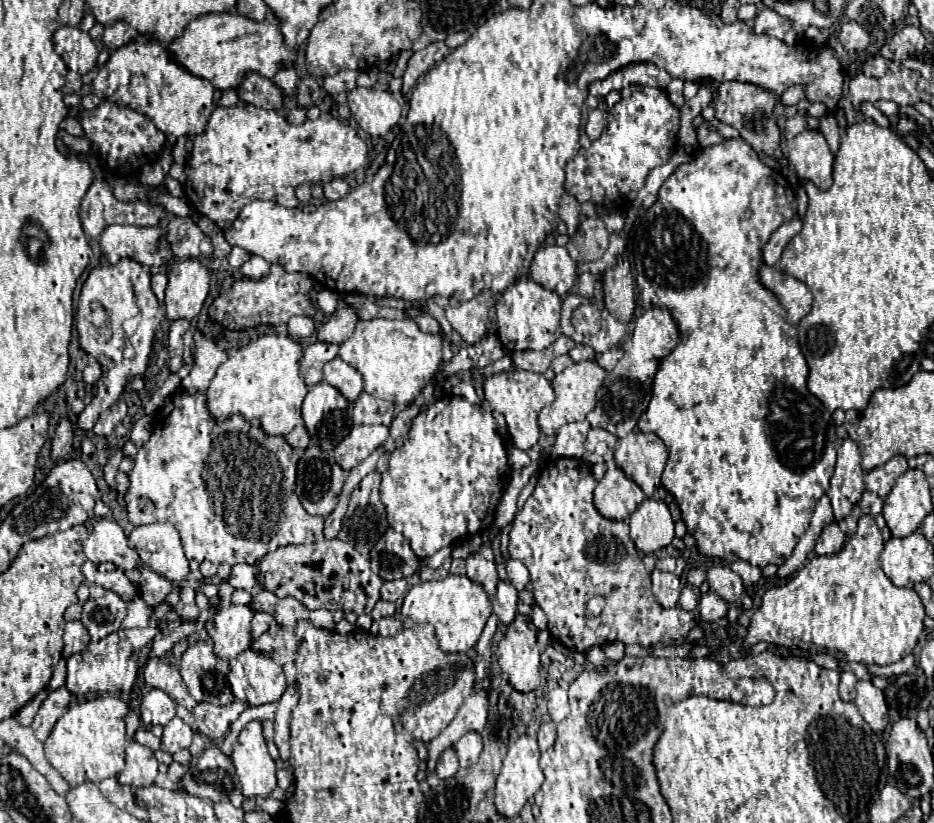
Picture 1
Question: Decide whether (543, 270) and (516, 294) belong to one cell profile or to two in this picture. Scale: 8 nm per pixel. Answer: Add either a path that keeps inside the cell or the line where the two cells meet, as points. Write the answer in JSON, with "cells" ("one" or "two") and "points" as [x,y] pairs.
{"cells":"two","points":[[528,276],[532,277],[532,280],[541,284],[544,288],[557,292],[563,299]]}

